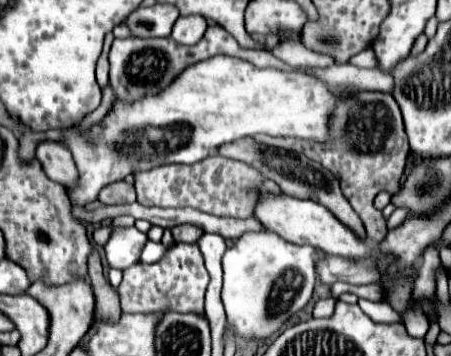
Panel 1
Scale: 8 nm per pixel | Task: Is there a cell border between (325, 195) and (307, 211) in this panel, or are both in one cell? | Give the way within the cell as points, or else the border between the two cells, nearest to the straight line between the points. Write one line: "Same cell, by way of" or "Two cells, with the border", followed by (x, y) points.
Two cells, with the border (280, 191), (290, 194), (295, 198), (318, 202), (321, 206), (325, 206), (327, 210), (330, 210), (339, 222), (344, 223), (349, 228)

